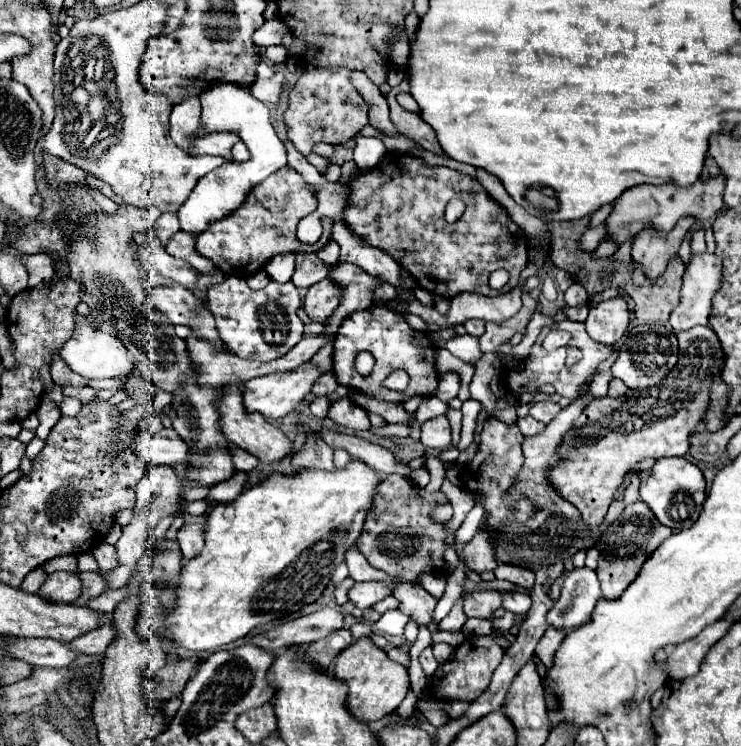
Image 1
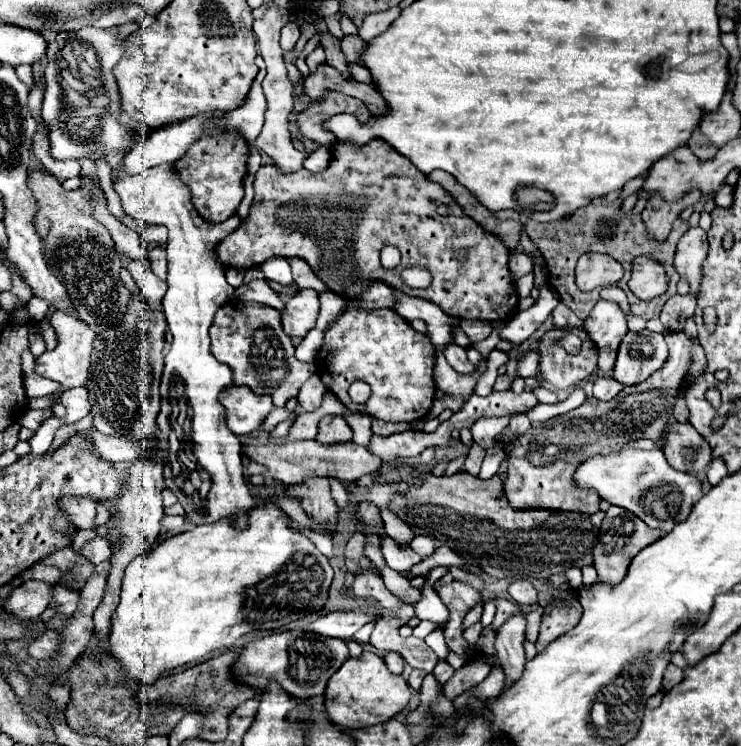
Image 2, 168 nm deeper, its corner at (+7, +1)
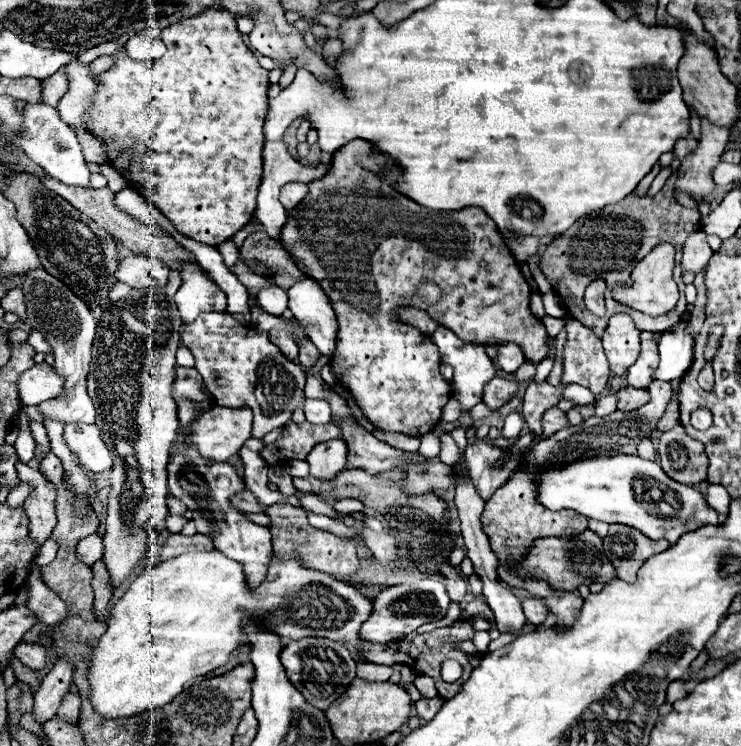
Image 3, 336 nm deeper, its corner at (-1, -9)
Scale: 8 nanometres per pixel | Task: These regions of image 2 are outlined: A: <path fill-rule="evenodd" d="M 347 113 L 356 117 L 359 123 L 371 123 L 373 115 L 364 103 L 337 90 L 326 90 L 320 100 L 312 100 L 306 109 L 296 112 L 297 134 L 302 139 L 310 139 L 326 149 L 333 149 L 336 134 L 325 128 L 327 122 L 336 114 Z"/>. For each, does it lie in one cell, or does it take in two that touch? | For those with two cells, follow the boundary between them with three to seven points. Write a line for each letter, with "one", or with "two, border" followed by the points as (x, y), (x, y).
A: one

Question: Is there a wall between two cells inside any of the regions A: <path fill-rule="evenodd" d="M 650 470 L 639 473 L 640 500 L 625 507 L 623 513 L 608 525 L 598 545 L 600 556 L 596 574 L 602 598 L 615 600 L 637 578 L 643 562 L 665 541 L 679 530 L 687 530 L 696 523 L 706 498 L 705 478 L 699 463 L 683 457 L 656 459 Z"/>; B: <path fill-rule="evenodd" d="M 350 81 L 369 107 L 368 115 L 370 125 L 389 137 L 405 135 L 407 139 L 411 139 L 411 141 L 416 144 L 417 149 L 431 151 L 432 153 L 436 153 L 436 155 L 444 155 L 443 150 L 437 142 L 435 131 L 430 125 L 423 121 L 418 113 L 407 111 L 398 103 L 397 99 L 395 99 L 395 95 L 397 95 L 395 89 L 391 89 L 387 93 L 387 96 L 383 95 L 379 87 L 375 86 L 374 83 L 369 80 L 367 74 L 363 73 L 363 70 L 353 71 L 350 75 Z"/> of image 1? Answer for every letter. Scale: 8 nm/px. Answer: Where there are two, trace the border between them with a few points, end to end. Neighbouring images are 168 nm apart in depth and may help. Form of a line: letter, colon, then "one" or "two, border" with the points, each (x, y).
A: two, border (639, 500), (646, 504), (660, 522), (669, 526), (674, 531)
B: two, border (386, 96), (385, 100), (390, 120), (400, 134)

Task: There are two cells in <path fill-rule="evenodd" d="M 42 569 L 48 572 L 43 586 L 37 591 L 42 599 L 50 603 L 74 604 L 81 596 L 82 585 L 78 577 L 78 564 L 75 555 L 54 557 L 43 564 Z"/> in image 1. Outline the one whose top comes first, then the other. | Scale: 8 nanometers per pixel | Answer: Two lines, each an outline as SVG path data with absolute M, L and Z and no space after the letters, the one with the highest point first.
M63 555L54 557L43 564L42 569L48 574L55 573L56 571L64 571L66 573L77 573L78 564L75 555Z
M56 571L48 574L37 594L50 603L74 604L81 592L81 580L77 573Z

